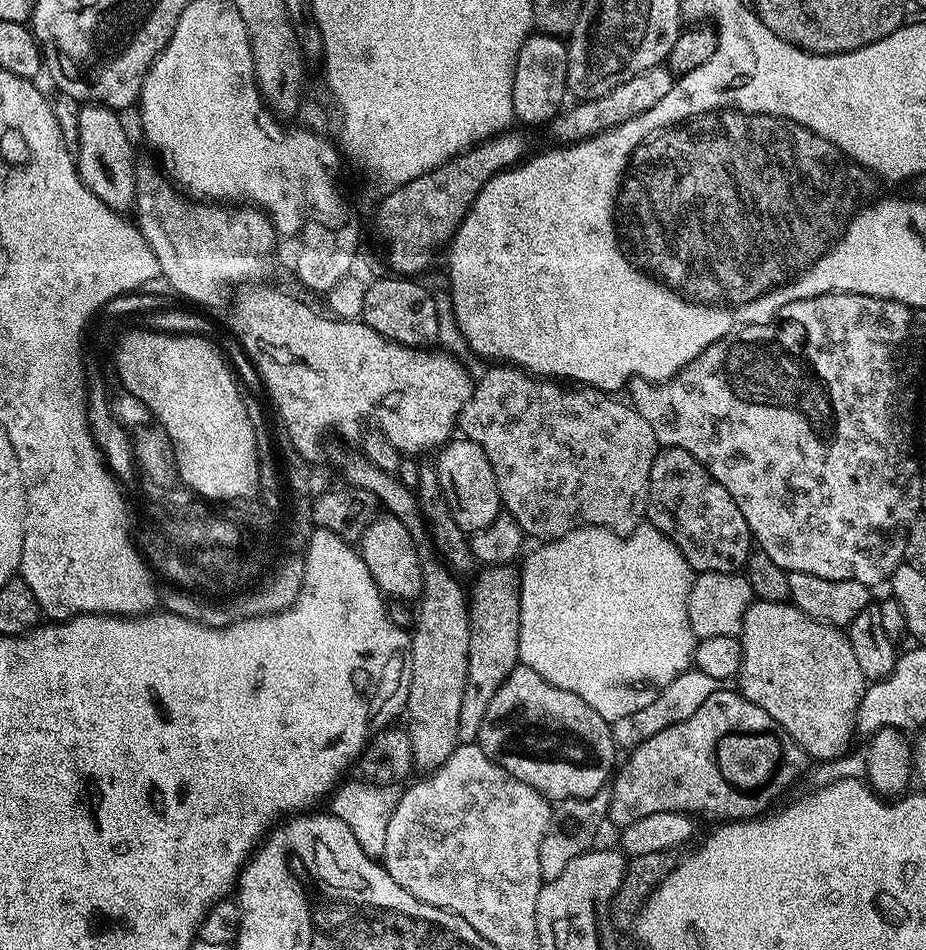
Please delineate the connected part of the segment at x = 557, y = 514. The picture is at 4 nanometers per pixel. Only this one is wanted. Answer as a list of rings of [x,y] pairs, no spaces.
[[[492,366],[488,373],[481,380],[475,381],[472,389],[470,402],[460,412],[458,428],[463,439],[472,440],[490,458],[490,466],[494,470],[494,478],[498,482],[500,491],[500,502],[503,511],[507,515],[514,517],[518,526],[523,530],[525,537],[537,536],[537,541],[547,542],[556,540],[559,536],[565,536],[573,528],[585,526],[603,526],[609,532],[617,534],[627,534],[635,530],[645,519],[648,511],[648,483],[650,482],[650,466],[654,466],[654,458],[658,451],[656,435],[654,430],[650,430],[650,422],[638,414],[631,403],[624,404],[615,395],[601,392],[598,388],[587,386],[565,386],[552,378],[541,378],[535,374],[529,374],[523,368],[515,366]]]

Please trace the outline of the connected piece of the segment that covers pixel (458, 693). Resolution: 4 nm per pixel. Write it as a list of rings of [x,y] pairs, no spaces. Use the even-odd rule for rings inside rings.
[[[393,490],[385,494],[382,504],[390,510],[391,515],[398,517],[410,530],[413,542],[418,550],[418,562],[422,566],[422,590],[418,597],[420,609],[416,612],[416,629],[410,632],[410,682],[408,683],[408,702],[406,717],[408,726],[406,733],[412,747],[412,763],[420,770],[434,770],[450,758],[450,754],[461,743],[458,738],[458,714],[462,714],[462,694],[466,690],[468,681],[468,655],[470,654],[470,604],[466,599],[466,592],[460,589],[455,580],[453,569],[445,563],[440,552],[430,543],[429,529],[421,515],[420,503],[416,498],[407,500],[399,496],[399,491]]]

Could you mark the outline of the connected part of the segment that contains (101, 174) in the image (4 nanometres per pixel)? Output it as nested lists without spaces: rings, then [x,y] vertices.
[[[101,104],[83,105],[76,122],[78,150],[74,159],[83,184],[112,211],[131,209],[136,199],[136,161],[119,116]]]

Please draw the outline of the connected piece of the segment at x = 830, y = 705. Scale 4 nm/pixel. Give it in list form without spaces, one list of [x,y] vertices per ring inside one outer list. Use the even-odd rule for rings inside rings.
[[[753,599],[751,606],[746,610],[744,621],[742,622],[742,630],[738,637],[742,646],[742,666],[738,677],[739,691],[747,700],[754,702],[762,710],[766,710],[766,714],[770,714],[770,718],[774,718],[774,722],[778,722],[784,727],[787,739],[793,745],[796,744],[804,752],[809,752],[813,756],[813,761],[822,761],[836,759],[849,751],[852,736],[854,737],[854,725],[856,722],[856,711],[864,697],[864,689],[866,687],[866,677],[862,674],[862,666],[858,666],[858,658],[854,658],[854,646],[850,646],[847,635],[839,627],[831,624],[824,624],[820,620],[815,620],[806,615],[803,610],[797,608],[791,602],[781,602],[779,600],[762,600]]]

